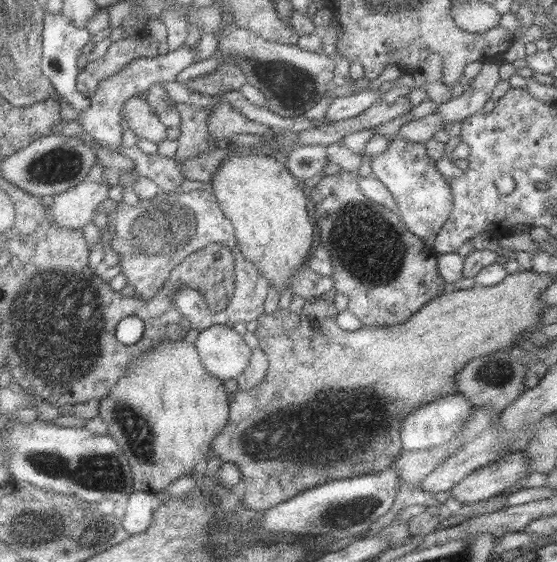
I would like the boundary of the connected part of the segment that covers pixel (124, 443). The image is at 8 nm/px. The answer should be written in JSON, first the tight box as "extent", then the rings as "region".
{"extent":[98,340,231,496],"region":[[[168,340],[152,348],[141,360],[130,363],[128,374],[108,396],[99,400],[98,416],[107,424],[107,433],[118,441],[129,457],[136,490],[160,496],[176,479],[193,475],[192,469],[202,459],[210,459],[214,438],[229,423],[231,409],[224,382],[206,369],[195,341]]]}

